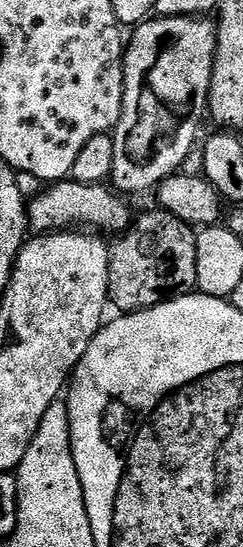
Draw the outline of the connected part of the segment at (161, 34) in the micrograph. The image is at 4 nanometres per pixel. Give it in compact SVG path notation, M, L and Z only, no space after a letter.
M161 16L148 18L130 33L123 53L125 94L123 118L119 121L115 137L115 161L110 179L114 187L124 194L158 189L165 178L174 176L184 167L191 147L200 139L199 123L208 111L207 99L215 69L218 38L217 24L207 16Z

